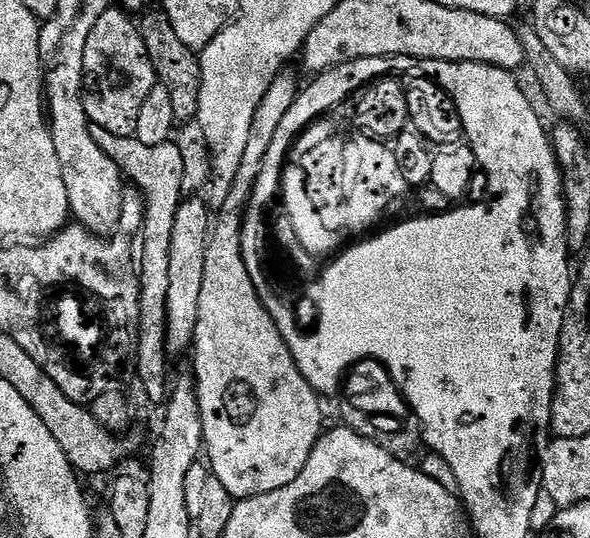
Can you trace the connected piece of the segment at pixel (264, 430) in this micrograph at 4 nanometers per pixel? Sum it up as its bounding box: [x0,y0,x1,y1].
[191,70,323,501]

